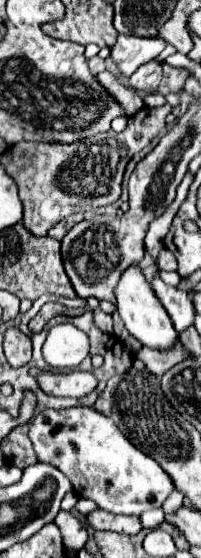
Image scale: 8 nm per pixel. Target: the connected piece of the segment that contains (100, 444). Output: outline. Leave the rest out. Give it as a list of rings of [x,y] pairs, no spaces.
[[[71,407],[63,411],[45,409],[33,417],[29,427],[29,439],[33,443],[39,463],[57,467],[63,475],[71,479],[73,491],[79,497],[93,499],[105,511],[123,513],[123,515],[141,515],[143,511],[161,507],[161,503],[167,499],[167,495],[175,487],[169,475],[159,467],[155,459],[147,457],[135,445],[131,445],[129,439],[115,427],[115,423],[109,417],[95,411],[93,407]]]

